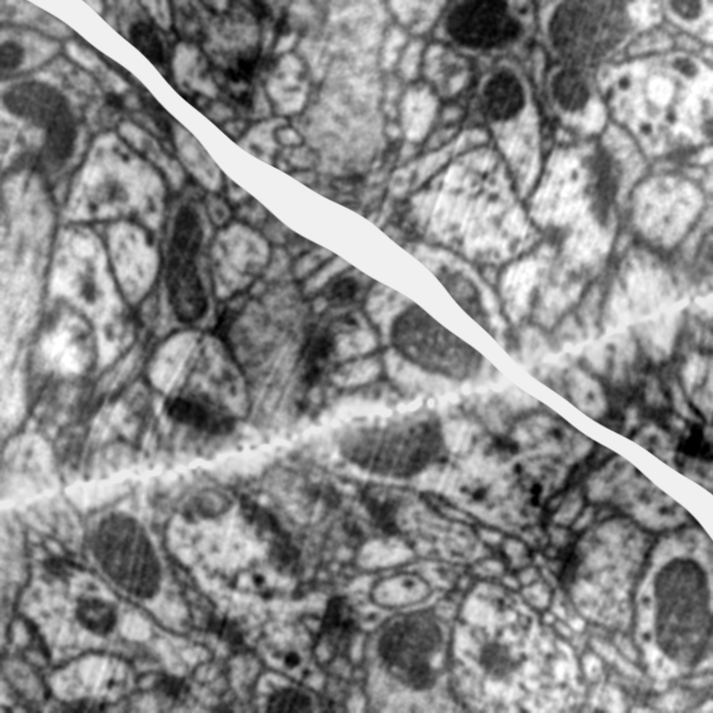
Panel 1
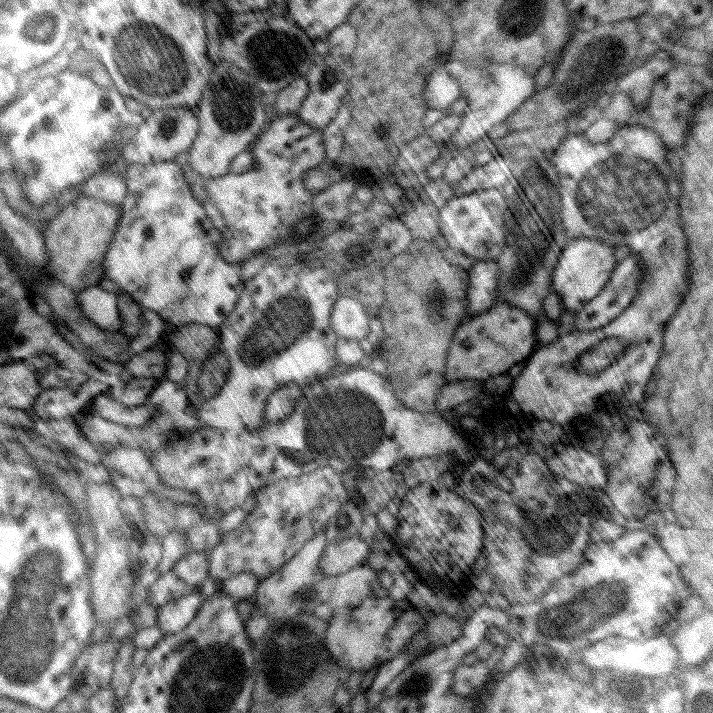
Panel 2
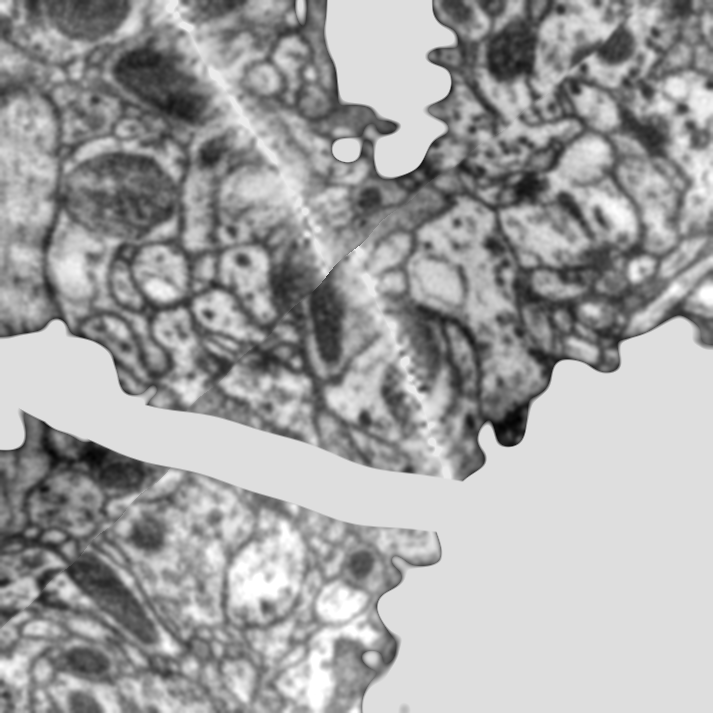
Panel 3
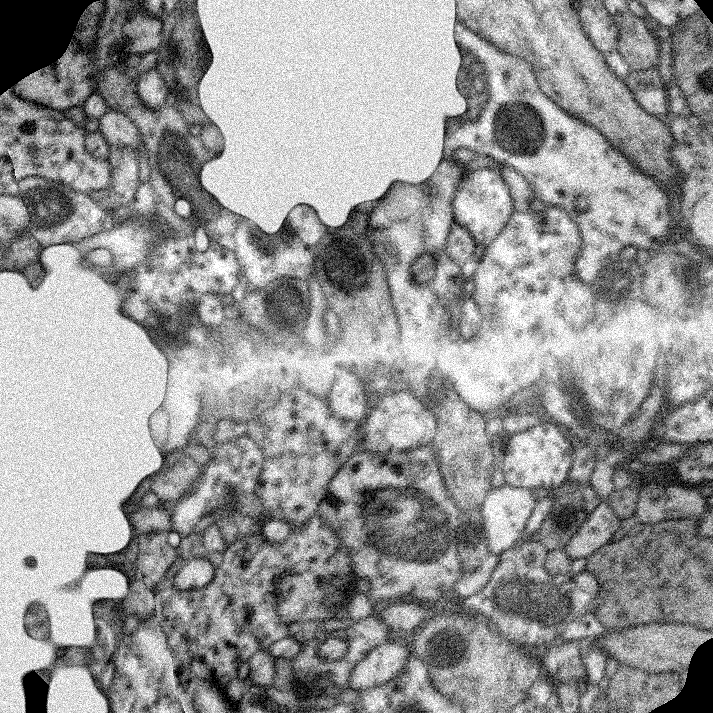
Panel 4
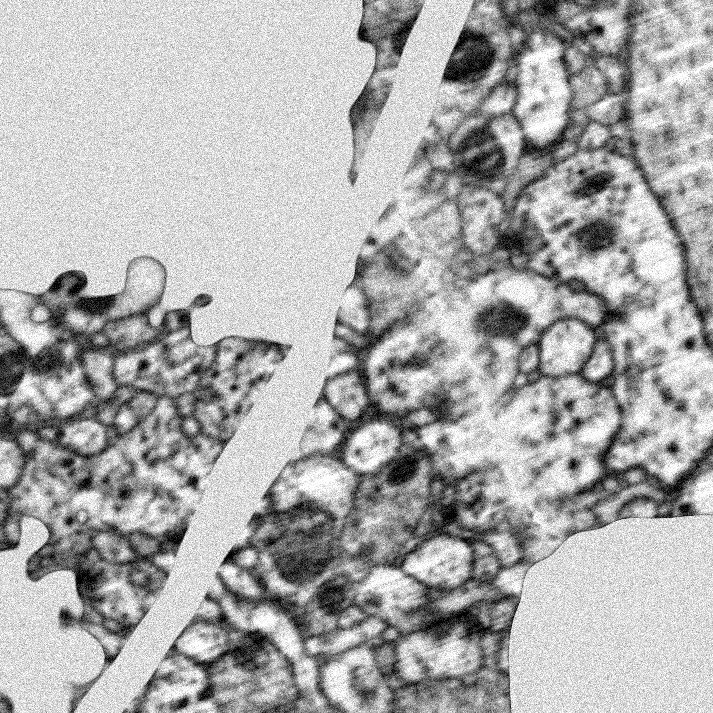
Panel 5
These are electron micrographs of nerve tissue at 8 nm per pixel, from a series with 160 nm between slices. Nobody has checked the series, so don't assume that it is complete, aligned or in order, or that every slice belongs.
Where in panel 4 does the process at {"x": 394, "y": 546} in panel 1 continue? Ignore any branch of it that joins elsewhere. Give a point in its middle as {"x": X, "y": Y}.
{"x": 505, "y": 512}

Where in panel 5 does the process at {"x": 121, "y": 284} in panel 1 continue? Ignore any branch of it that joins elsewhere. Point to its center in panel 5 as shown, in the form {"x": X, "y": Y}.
{"x": 565, "y": 347}

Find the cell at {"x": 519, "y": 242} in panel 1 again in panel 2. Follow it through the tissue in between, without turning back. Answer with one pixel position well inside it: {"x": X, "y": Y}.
{"x": 267, "y": 207}

